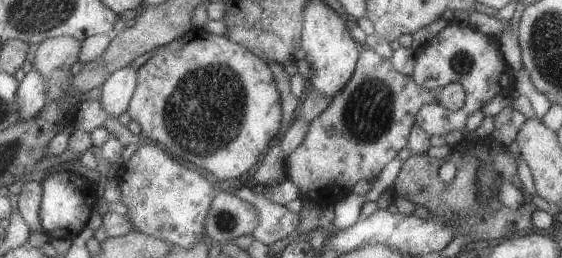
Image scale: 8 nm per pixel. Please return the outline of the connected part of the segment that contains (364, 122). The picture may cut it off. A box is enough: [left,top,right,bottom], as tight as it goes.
[285,45,465,207]

